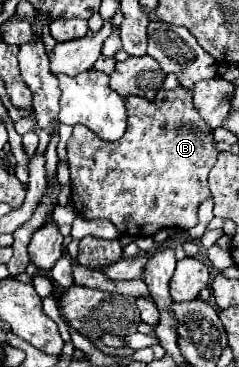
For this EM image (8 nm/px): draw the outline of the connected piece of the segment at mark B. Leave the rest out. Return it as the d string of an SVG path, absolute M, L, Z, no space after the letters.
M182 87L174 89L174 91L166 91L160 89L158 95L148 101L144 97L124 97L124 105L128 111L128 129L124 133L124 137L120 141L100 141L100 137L96 137L96 133L92 133L86 125L76 125L72 131L72 137L66 145L68 151L68 163L70 163L70 177L72 177L72 207L76 207L76 213L84 219L108 219L116 225L116 229L120 233L132 235L132 237L144 237L144 235L154 235L156 231L164 229L164 227L178 227L178 229L192 229L198 223L198 205L202 199L210 197L210 189L208 189L208 173L212 169L212 165L216 163L218 151L214 149L214 141L212 141L212 129L206 125L206 121L198 115L198 111L192 105L192 91L186 91Z

